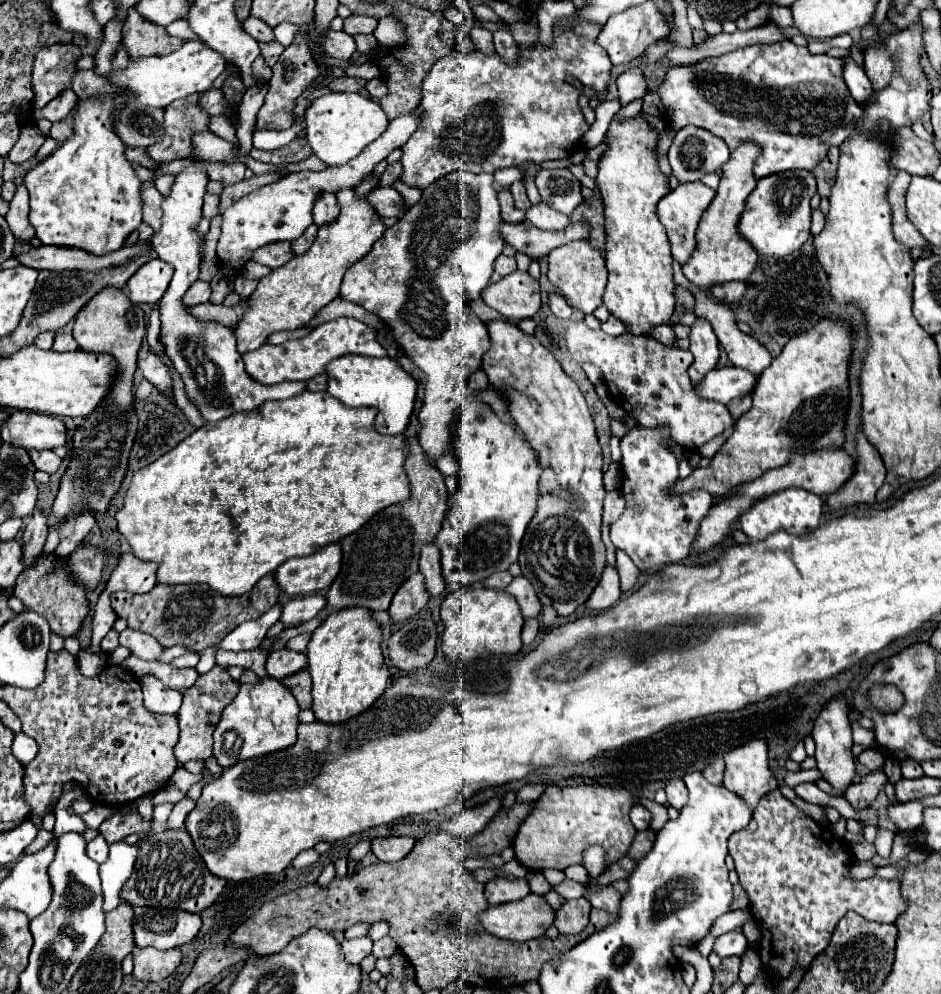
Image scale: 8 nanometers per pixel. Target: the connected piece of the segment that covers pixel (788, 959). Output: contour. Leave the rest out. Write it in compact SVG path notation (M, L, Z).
M780 791L764 795L748 827L730 837L730 855L736 861L740 885L750 897L750 911L762 927L758 945L762 965L782 977L788 977L796 963L808 967L828 947L838 921L848 909L868 921L894 923L906 907L900 887L888 879L852 881L848 875L850 847L830 827L804 817Z

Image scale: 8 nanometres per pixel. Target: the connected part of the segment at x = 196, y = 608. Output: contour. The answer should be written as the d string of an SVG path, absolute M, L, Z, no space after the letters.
M269 574L258 581L256 589L248 591L242 597L224 597L214 593L208 585L156 585L150 593L136 595L136 593L114 593L112 595L112 609L118 617L128 621L130 629L138 629L142 633L152 635L164 647L184 645L192 651L204 651L210 645L220 643L228 633L238 627L238 615L242 613L242 621L256 619L264 615L276 601L278 601L278 585L274 581L274 574Z

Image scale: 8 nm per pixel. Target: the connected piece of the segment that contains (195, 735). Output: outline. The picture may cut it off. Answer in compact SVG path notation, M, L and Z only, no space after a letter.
M214 667L208 673L200 675L196 683L183 692L178 711L180 741L174 747L174 755L180 763L206 761L208 757L212 757L212 733L220 721L220 711L226 707L226 703L232 701L232 695L236 695L236 687L238 683L228 675L226 668Z

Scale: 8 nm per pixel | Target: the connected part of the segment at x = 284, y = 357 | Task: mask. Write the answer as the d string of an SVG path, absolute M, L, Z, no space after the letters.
M338 317L324 325L318 325L308 335L296 341L286 341L284 345L262 345L256 351L242 353L248 375L262 385L278 385L284 381L308 381L326 371L326 367L344 355L368 355L384 357L386 349L376 341L376 331L354 317Z

